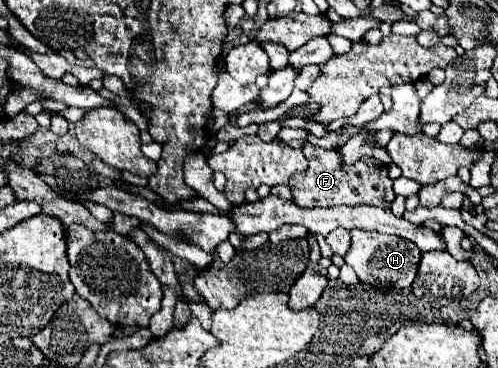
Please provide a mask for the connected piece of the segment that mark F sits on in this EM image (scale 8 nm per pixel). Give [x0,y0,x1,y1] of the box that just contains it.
[288,144,396,208]

